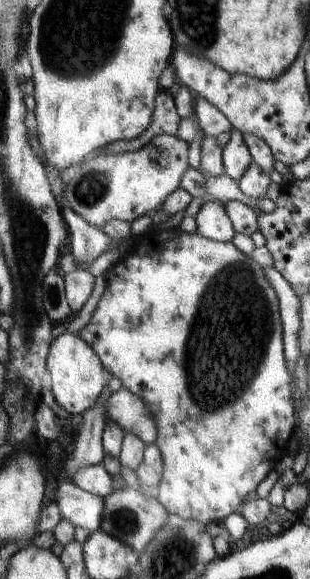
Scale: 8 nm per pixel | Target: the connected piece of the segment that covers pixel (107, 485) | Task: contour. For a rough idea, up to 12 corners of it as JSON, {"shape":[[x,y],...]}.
{"shape":[[103,464],[84,465],[69,478],[102,499],[114,493]]}

